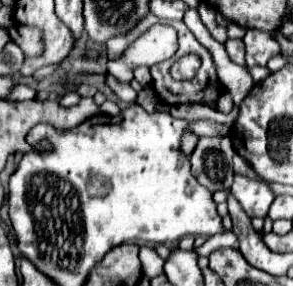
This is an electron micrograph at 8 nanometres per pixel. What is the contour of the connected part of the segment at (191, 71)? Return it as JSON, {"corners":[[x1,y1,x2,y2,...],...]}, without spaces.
{"corners":[[188,54,184,55,184,63,174,63,174,65,172,65,170,73,172,73,172,77,174,77,174,79,178,79,178,81,182,81,182,79,192,79,192,77,198,73,200,66,200,58,198,56]]}

